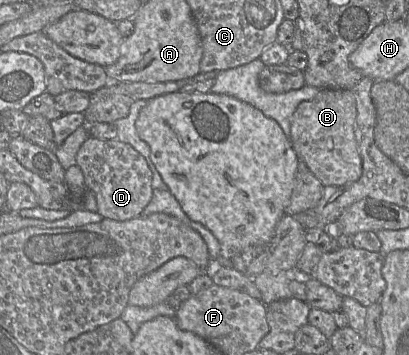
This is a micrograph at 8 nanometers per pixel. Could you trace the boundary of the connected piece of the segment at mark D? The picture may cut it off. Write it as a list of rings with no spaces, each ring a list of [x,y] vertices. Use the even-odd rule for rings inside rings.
[[[90,136],[80,147],[76,163],[84,174],[87,190],[96,196],[97,212],[104,219],[126,221],[141,216],[152,198],[152,172],[146,159],[130,144]]]

